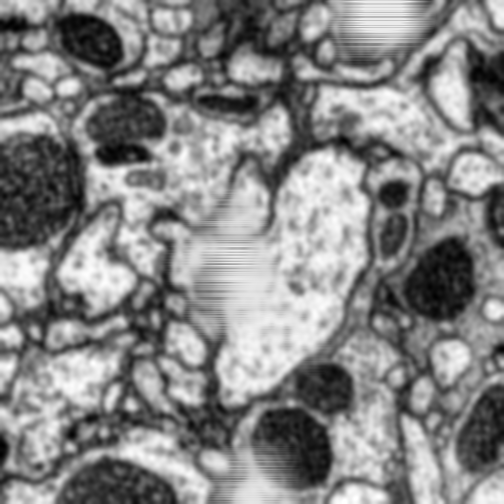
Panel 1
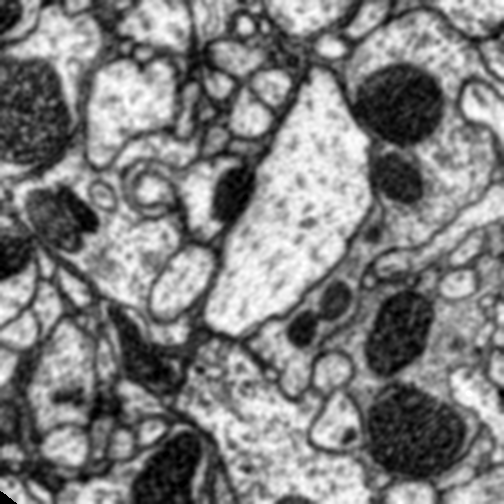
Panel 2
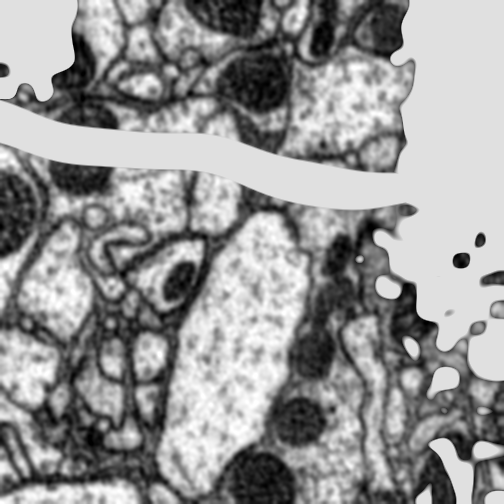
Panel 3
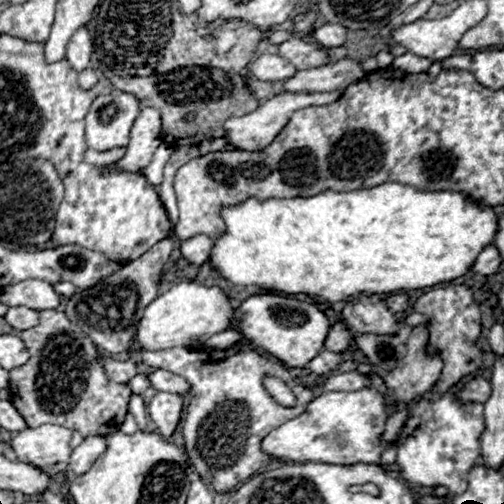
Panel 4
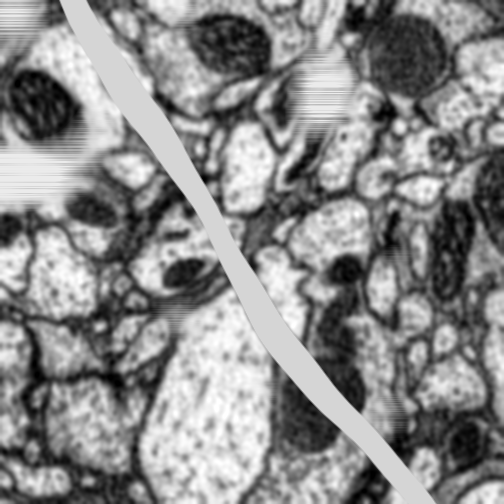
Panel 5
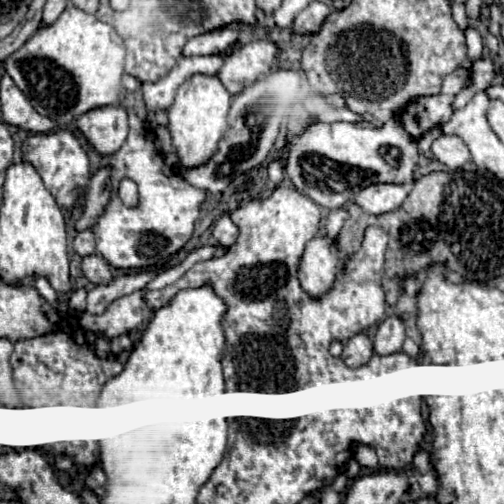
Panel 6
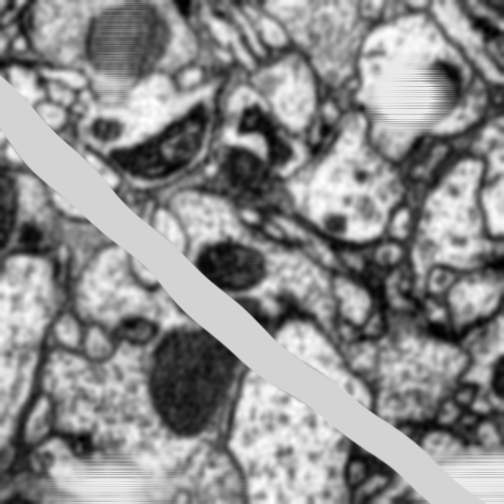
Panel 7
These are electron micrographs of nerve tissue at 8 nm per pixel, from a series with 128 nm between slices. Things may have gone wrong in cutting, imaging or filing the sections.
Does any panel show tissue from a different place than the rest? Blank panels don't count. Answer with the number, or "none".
none

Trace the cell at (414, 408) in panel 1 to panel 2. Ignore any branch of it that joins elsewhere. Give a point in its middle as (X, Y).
(461, 256)

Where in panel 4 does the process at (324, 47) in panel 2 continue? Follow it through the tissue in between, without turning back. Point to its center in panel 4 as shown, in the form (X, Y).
(488, 262)

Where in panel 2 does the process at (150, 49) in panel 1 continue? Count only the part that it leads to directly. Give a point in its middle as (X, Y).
(48, 305)

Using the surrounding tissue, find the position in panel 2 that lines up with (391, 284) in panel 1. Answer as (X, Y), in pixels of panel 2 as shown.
(367, 282)

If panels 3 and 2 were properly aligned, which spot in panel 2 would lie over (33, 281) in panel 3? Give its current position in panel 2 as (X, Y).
(94, 99)

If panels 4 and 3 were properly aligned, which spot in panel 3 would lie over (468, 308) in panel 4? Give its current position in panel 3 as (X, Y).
(115, 452)

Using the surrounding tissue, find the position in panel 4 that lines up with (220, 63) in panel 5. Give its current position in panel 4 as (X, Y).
(81, 382)

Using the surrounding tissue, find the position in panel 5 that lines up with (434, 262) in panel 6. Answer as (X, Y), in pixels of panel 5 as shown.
(483, 245)

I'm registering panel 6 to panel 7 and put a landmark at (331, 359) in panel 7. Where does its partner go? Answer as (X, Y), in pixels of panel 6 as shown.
(143, 364)

